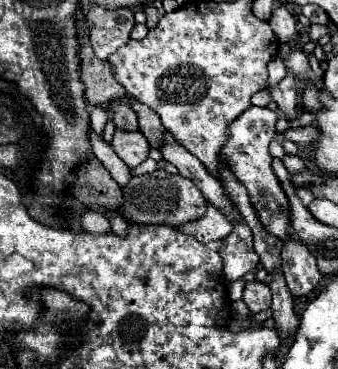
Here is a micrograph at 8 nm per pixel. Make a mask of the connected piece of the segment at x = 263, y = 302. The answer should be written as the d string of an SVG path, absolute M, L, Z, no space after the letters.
M249 282L243 290L243 302L247 308L257 314L261 310L267 310L271 306L271 290L267 284L261 282Z

